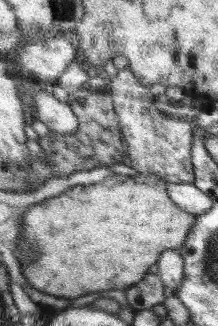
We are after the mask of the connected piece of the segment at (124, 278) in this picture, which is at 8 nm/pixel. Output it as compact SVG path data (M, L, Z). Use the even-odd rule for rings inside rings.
M154 173L109 176L99 183L75 186L61 195L22 210L21 242L31 250L43 251L39 263L21 265L27 283L56 298L74 299L94 292L126 290L139 283L163 251L178 250L185 243L196 216L179 209L166 194L167 182Z

